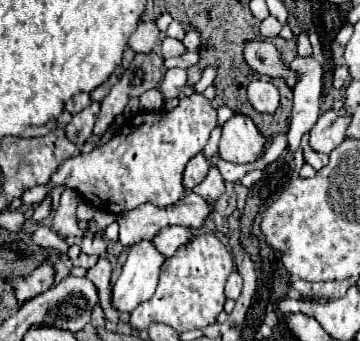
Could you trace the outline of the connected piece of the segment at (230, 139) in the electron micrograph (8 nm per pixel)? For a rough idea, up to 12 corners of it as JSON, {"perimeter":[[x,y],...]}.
{"perimeter":[[233,114],[221,132],[219,156],[249,164],[269,138],[249,116]]}

